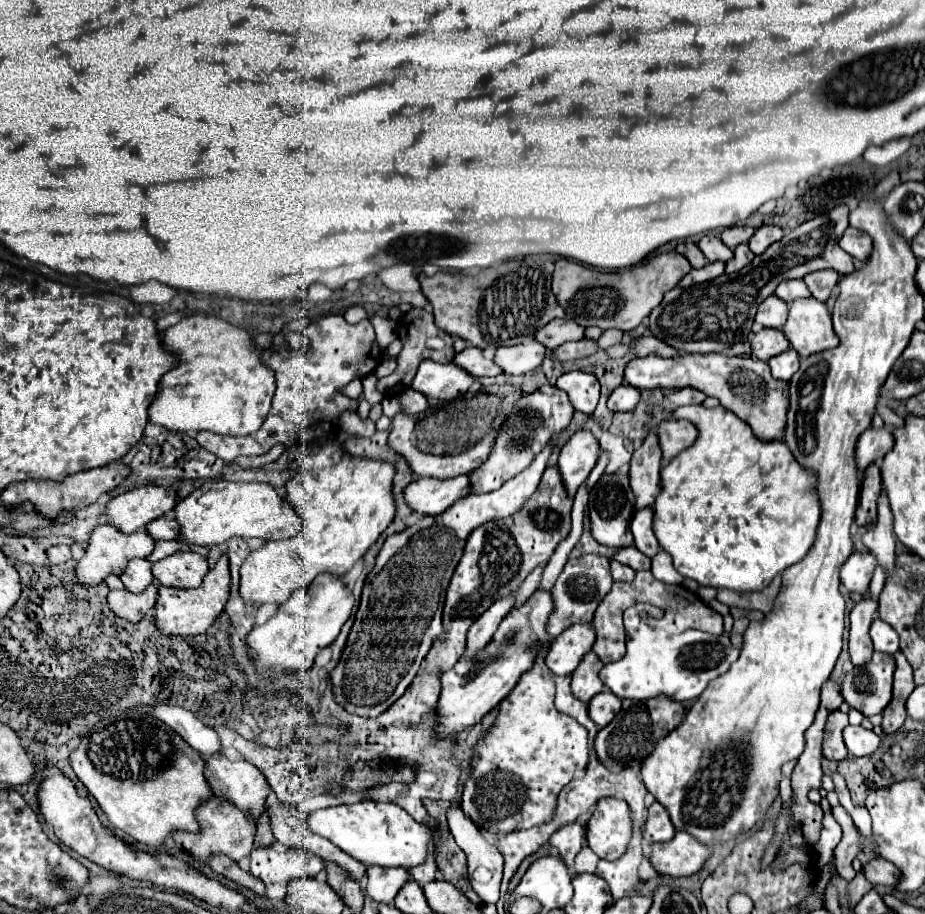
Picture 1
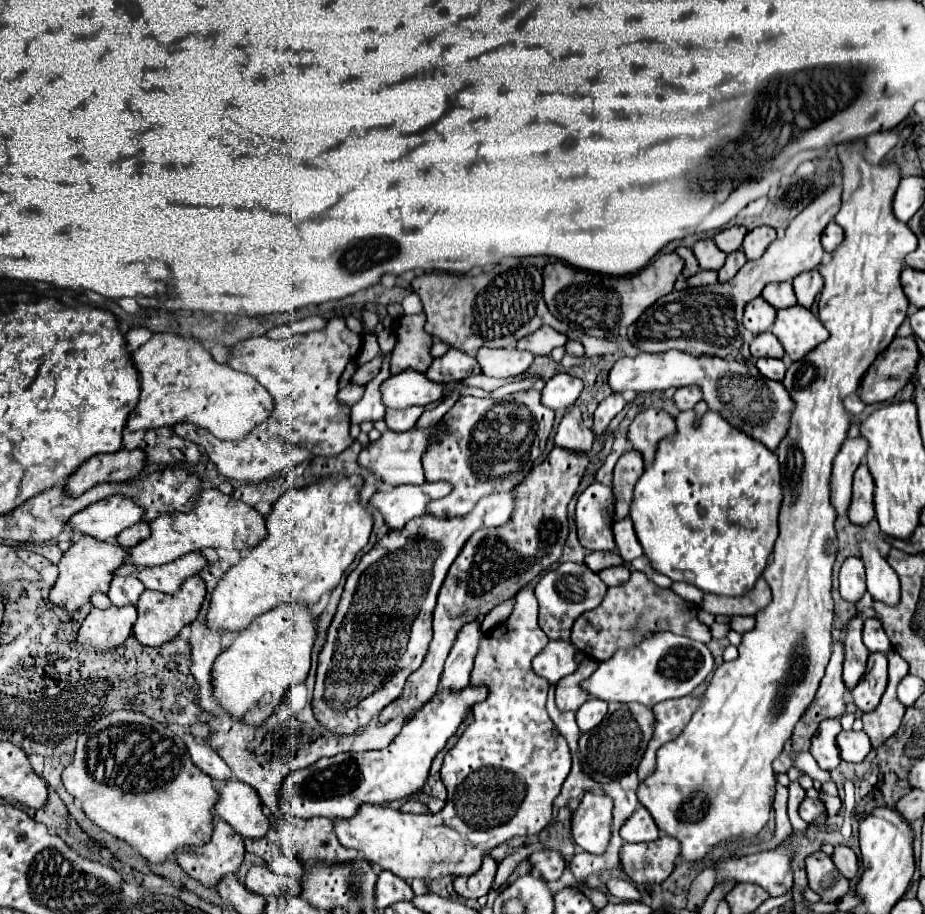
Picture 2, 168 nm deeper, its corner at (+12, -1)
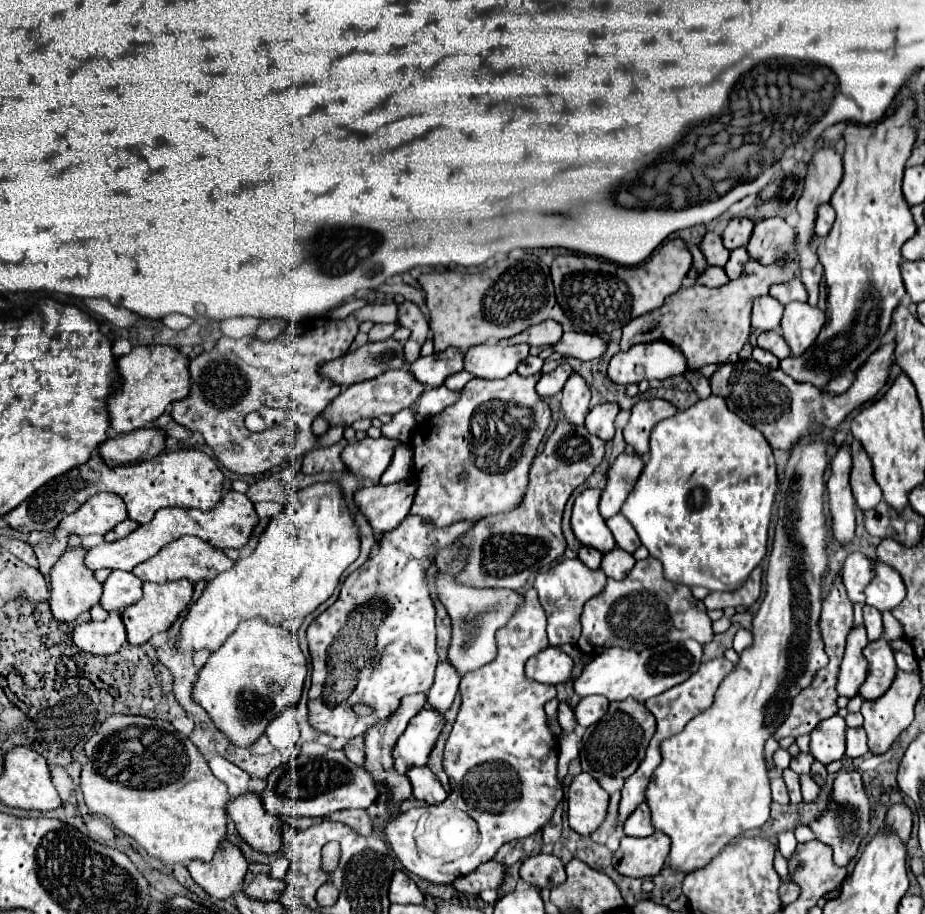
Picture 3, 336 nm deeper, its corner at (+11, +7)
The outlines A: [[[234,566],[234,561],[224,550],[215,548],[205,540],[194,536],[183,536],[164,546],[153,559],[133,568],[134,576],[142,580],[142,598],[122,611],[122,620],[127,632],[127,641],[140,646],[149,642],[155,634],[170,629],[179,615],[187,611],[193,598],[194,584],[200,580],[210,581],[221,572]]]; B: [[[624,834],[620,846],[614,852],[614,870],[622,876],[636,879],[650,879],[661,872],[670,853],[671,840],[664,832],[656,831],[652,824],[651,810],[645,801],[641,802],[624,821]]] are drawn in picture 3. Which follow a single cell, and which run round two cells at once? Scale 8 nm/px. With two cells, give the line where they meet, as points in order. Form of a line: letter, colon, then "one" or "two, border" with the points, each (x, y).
A: two, border (142, 582), (165, 583), (184, 577), (194, 583)
B: two, border (656, 831), (645, 836), (625, 835)

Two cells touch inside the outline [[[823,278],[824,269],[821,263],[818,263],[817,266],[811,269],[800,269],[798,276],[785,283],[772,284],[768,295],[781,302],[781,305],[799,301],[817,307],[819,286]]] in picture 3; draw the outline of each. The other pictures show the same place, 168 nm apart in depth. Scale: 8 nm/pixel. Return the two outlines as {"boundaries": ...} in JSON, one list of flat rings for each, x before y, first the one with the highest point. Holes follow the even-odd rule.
{"boundaries":[[[818,263,817,266,811,269,800,269,798,275,806,288,808,295,807,303,809,303,810,306,817,307,819,286,824,278,824,269,821,263]],[[799,275,785,283,772,284,768,295,781,302,781,305,786,305,793,301,807,303,808,299,805,285,801,282]]]}

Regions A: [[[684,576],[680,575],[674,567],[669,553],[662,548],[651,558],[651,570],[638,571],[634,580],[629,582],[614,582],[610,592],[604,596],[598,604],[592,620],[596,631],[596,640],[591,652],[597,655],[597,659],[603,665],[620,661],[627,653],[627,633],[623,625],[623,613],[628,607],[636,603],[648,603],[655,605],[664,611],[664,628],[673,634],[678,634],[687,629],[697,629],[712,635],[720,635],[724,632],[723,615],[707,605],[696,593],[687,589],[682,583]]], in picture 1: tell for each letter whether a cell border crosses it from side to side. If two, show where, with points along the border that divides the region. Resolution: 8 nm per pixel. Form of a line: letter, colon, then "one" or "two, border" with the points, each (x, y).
A: two, border (651, 570), (650, 572), (663, 582), (681, 584)

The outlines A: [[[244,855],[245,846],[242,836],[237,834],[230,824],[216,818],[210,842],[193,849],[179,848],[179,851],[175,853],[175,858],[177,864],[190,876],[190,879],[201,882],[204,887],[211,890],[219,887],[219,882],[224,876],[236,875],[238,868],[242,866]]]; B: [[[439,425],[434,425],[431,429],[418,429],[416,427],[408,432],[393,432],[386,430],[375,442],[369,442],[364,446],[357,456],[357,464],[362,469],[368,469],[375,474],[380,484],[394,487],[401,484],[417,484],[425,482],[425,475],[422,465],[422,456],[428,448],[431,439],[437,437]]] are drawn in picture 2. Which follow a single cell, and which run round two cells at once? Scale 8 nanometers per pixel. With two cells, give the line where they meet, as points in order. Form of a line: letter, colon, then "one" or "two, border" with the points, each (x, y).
A: one
B: one

